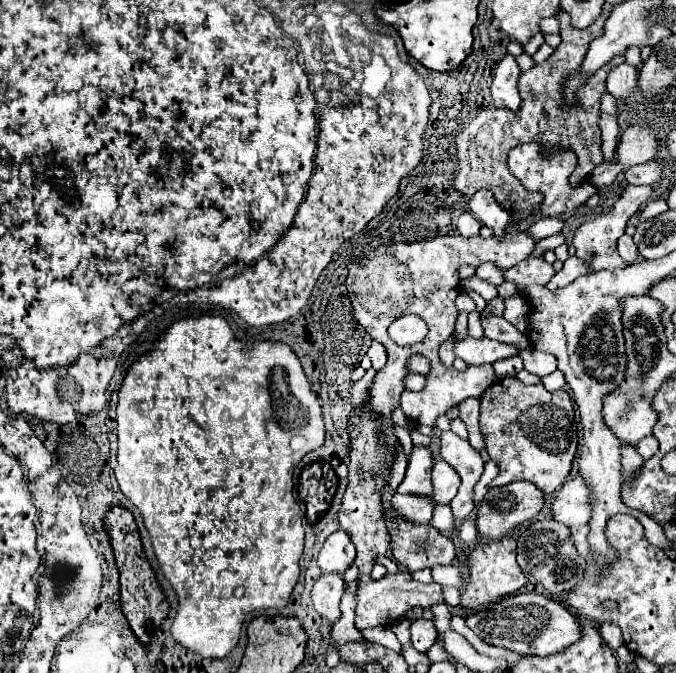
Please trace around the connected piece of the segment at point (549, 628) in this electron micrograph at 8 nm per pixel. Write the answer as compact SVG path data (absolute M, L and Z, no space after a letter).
M535 592L501 598L501 602L495 602L493 606L469 616L465 622L487 644L501 646L525 656L559 654L581 638L581 626L577 618L563 604Z

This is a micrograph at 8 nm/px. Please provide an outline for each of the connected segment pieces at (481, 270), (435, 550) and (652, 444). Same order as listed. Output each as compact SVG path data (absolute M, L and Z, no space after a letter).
M483 262L483 264L477 268L477 276L483 278L483 280L487 280L487 282L491 282L491 284L495 284L495 286L499 286L499 284L505 282L505 278L503 278L503 268L499 268L499 266L493 264L493 262Z
M387 518L387 526L391 532L391 552L393 558L407 568L409 572L417 572L423 568L449 566L455 560L455 546L449 538L441 536L433 526L415 526L409 522L395 522L395 518Z
M653 434L647 436L647 438L641 438L641 442L637 442L637 452L639 452L645 460L649 460L657 450L659 450L659 442L657 442L657 438L655 438Z

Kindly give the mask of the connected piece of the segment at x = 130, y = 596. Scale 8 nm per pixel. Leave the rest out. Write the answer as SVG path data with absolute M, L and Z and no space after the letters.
M113 506L105 518L105 530L111 536L111 546L115 552L115 560L119 566L119 574L121 574L121 608L123 614L133 630L133 634L137 636L139 642L149 644L151 640L151 630L155 630L169 614L169 602L155 578L155 572L145 556L141 538L139 538L139 530L137 524L133 520L133 514L121 506Z

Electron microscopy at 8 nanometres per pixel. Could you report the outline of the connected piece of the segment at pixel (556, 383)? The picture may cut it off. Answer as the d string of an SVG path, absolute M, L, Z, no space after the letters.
M555 370L553 374L549 374L549 376L541 378L541 382L543 382L543 386L545 386L549 392L555 392L555 390L565 388L565 378L563 378L561 370Z

